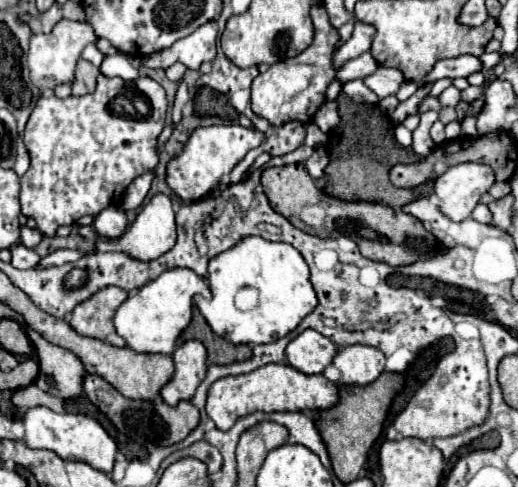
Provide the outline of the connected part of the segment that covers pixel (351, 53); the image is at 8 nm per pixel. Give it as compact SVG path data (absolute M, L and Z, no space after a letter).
M356 20L356 22L354 22L354 32L352 32L350 40L348 40L348 42L334 54L334 58L332 58L334 68L340 68L344 62L348 62L348 60L352 60L352 58L368 52L374 34L376 34L376 30L372 30L372 26Z

